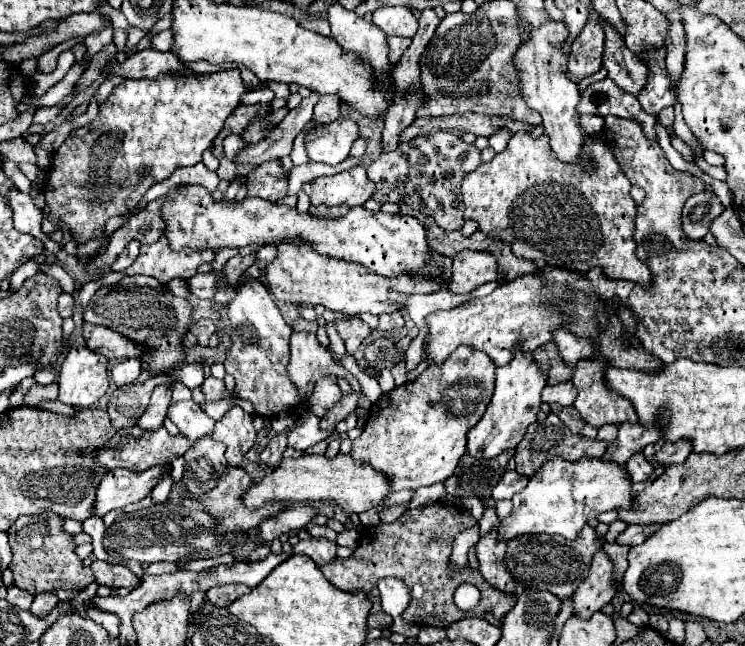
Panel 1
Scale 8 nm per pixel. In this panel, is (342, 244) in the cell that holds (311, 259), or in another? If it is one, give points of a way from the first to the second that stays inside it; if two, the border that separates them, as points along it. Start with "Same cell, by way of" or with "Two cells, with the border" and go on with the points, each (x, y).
Two cells, with the border (273, 244), (283, 240), (302, 238), (310, 241), (316, 248), (316, 251), (324, 255), (361, 263), (372, 273), (386, 277)

